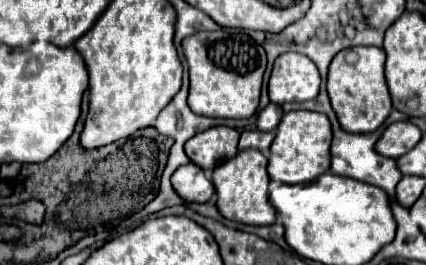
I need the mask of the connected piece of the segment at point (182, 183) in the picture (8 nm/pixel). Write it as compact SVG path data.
M192 162L174 172L172 186L188 204L208 202L214 194L214 184L206 178L204 170Z

